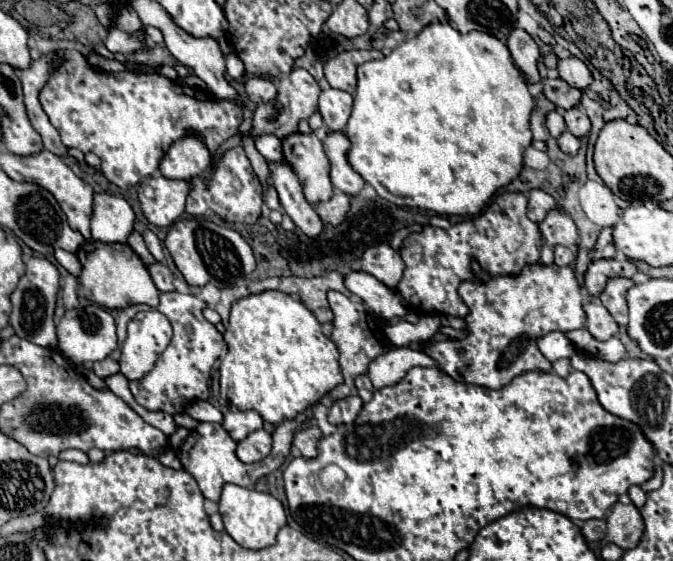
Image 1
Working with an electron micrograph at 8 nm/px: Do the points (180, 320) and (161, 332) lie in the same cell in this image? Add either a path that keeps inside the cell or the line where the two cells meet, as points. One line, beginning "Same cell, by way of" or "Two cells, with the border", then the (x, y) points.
Two cells, with the border (132, 382), (142, 379), (151, 371), (159, 355), (165, 351), (167, 345), (171, 342), (173, 328), (169, 323), (169, 319), (157, 308)

